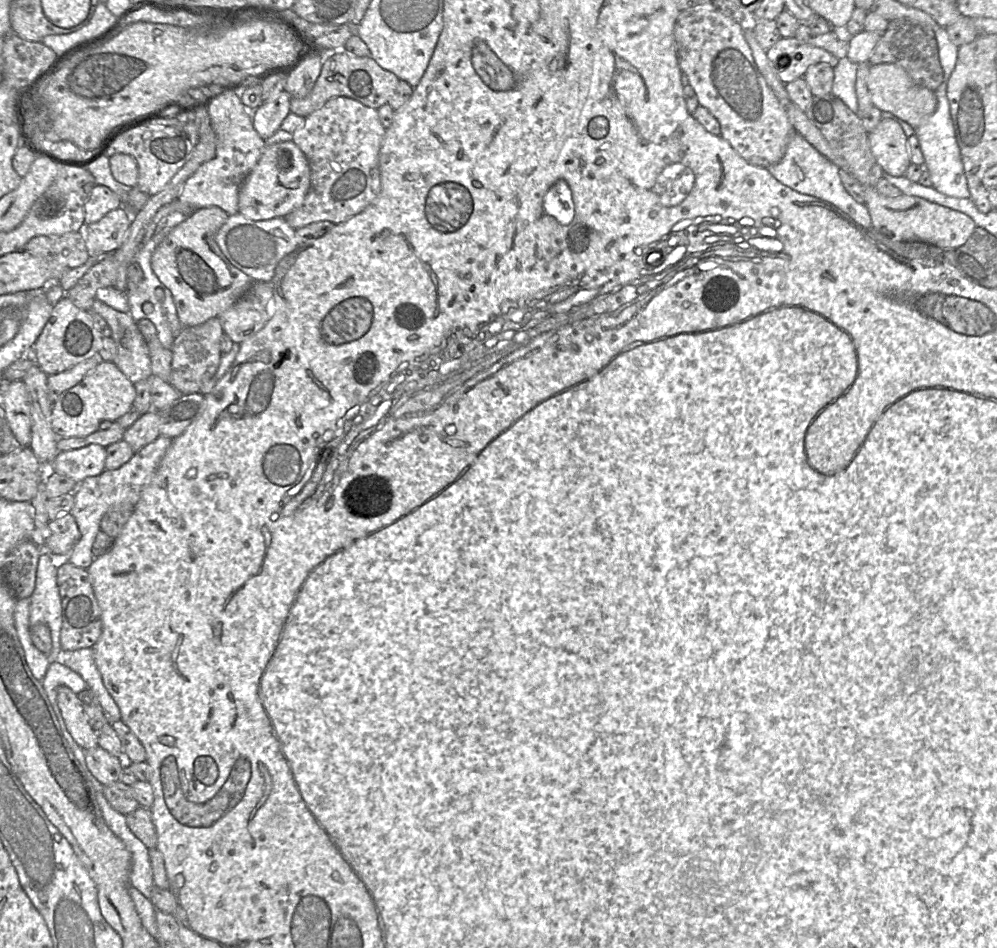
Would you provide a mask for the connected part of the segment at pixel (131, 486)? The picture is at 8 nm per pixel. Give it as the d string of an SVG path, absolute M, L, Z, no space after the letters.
M159 436L152 443L144 446L133 457L120 468L115 470L104 470L97 476L91 476L78 484L77 488L71 492L74 495L74 506L70 513L76 520L80 537L75 542L71 552L64 559L73 565L88 569L94 557L92 545L100 529L100 522L103 515L114 505L120 503L130 503L136 505L139 501L142 490L150 483L167 449L173 439Z

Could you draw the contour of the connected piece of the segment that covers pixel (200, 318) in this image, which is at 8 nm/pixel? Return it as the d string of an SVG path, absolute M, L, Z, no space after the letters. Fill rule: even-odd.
M217 206L195 210L172 229L152 255L151 267L171 291L182 327L200 325L218 317L235 304L254 282L227 259L216 243L215 236L228 216Z

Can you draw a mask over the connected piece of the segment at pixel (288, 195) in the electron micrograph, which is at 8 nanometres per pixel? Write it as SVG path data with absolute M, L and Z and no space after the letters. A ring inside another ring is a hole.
M293 141L265 145L256 166L249 173L239 191L239 213L253 221L285 217L302 205L309 188L308 160Z

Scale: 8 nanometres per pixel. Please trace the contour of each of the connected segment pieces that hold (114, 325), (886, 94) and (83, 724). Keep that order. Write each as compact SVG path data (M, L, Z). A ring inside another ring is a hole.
M98 299L92 310L106 320L111 330L117 346L115 365L133 384L147 380L152 375L149 348L130 313L117 311Z
M880 63L870 65L867 87L872 104L881 111L894 114L913 128L922 124L936 109L935 92L912 81L906 71L897 64Z
M61 686L57 700L66 727L76 743L82 749L99 746L98 733L92 729L77 694L67 686Z

